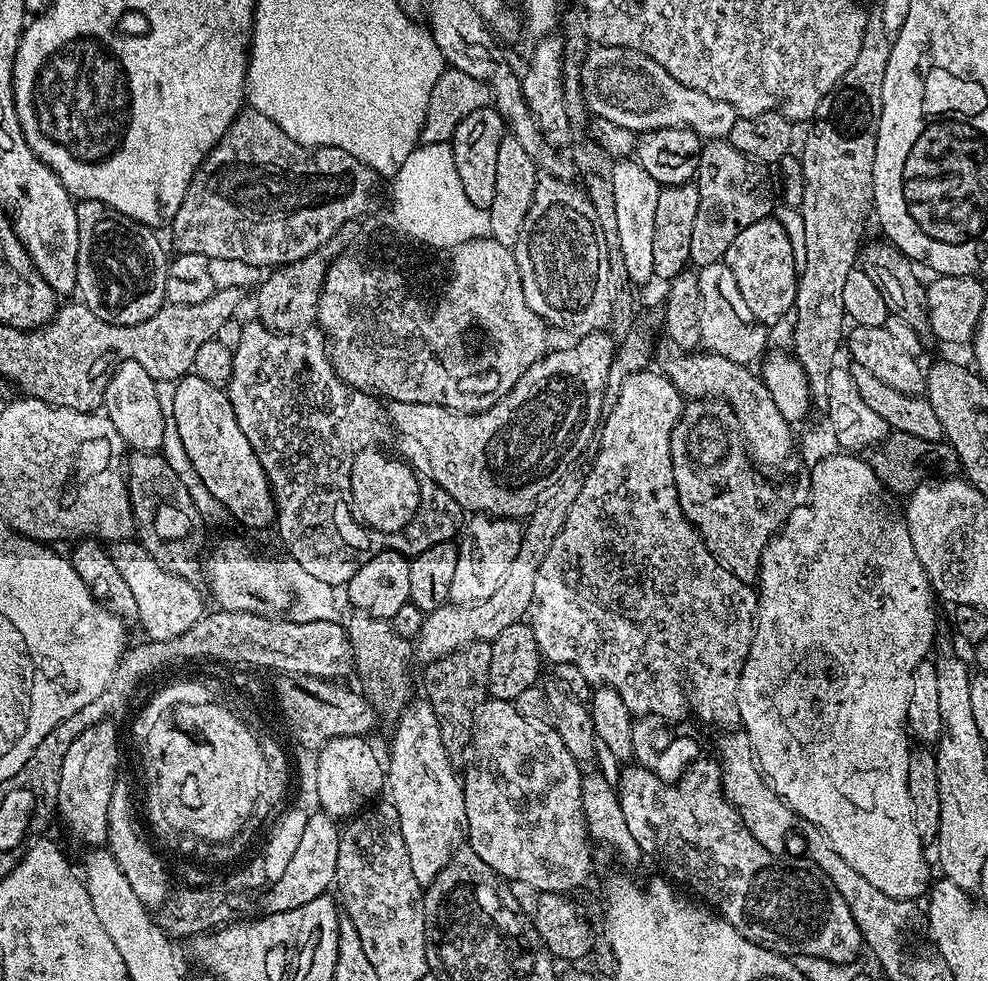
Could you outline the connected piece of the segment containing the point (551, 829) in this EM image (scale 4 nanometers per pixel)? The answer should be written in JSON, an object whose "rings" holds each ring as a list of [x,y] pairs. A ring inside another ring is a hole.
{"rings":[[[489,698],[480,705],[476,717],[472,723],[472,742],[470,745],[470,757],[472,761],[468,769],[462,772],[462,787],[464,789],[464,818],[466,821],[466,844],[490,866],[509,882],[523,881],[534,886],[539,893],[556,892],[561,894],[572,894],[575,888],[580,888],[588,880],[592,872],[592,854],[588,850],[590,837],[588,826],[584,823],[584,807],[580,797],[580,782],[582,779],[581,765],[570,754],[562,738],[551,726],[541,726],[539,723],[522,718],[520,711],[516,709],[511,700],[498,700]]]}

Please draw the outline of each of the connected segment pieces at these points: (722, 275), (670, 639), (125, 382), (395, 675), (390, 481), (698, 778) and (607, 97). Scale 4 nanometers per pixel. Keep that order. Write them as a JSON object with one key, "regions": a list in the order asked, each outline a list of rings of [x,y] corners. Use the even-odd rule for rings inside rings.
{"regions":[[[[723,262],[711,264],[699,269],[698,275],[701,294],[699,316],[700,344],[709,352],[718,354],[722,358],[730,358],[730,362],[738,362],[748,366],[753,363],[751,360],[759,361],[768,348],[766,346],[768,344],[769,329],[763,324],[757,324],[751,319],[745,318],[738,307],[737,301],[733,297],[732,301],[720,289],[723,284],[726,284],[726,286],[732,284],[730,266]]],[[[652,371],[630,374],[630,378],[622,382],[614,408],[603,419],[602,427],[599,429],[598,447],[587,470],[581,492],[570,506],[569,516],[562,526],[561,533],[554,538],[549,554],[538,569],[533,600],[527,615],[534,630],[534,638],[538,642],[538,650],[547,663],[549,660],[552,666],[578,666],[578,670],[582,670],[582,678],[586,678],[589,685],[607,686],[618,690],[622,702],[626,702],[633,714],[655,714],[667,718],[671,712],[686,711],[688,696],[684,693],[683,684],[688,683],[692,684],[692,704],[702,719],[736,722],[740,719],[738,697],[742,670],[756,633],[758,592],[752,584],[740,581],[730,569],[720,564],[718,558],[704,545],[704,540],[696,527],[683,514],[682,506],[679,505],[678,490],[675,488],[674,466],[671,464],[671,434],[686,404],[679,390],[663,371]]],[[[121,360],[109,375],[108,385],[104,388],[103,411],[110,418],[110,422],[114,422],[114,430],[118,430],[118,434],[124,439],[125,445],[137,452],[159,453],[163,446],[163,438],[166,435],[166,428],[164,429],[166,421],[162,414],[162,406],[158,402],[156,385],[157,381],[152,380],[150,374],[146,374],[146,370],[142,370],[142,366],[138,366],[138,362]]],[[[356,612],[349,620],[346,620],[346,631],[348,641],[352,643],[352,663],[355,675],[360,675],[360,680],[364,683],[363,696],[375,708],[376,715],[381,721],[399,720],[414,696],[412,680],[408,677],[408,659],[410,661],[413,659],[413,645],[403,640],[394,631],[389,621],[368,616],[364,612]]],[[[359,450],[351,470],[353,516],[365,527],[380,532],[401,533],[415,515],[420,500],[420,481],[416,470],[407,461],[396,459],[378,450]]],[[[697,758],[693,760],[692,765],[675,782],[658,778],[650,770],[639,766],[631,766],[632,768],[624,768],[621,770],[620,784],[618,783],[618,795],[620,805],[622,806],[622,818],[626,818],[626,827],[630,829],[630,834],[633,836],[634,842],[638,842],[641,853],[645,857],[653,856],[669,872],[667,875],[677,885],[683,886],[693,897],[699,898],[707,907],[719,912],[723,920],[730,922],[730,926],[734,926],[734,930],[738,930],[746,939],[753,940],[755,944],[789,958],[804,956],[803,958],[830,960],[834,964],[846,964],[855,961],[857,959],[855,956],[859,954],[860,948],[862,952],[864,939],[858,930],[858,922],[854,922],[854,914],[850,914],[850,906],[846,906],[846,898],[842,898],[842,894],[838,894],[834,882],[830,882],[830,878],[826,878],[826,874],[822,874],[820,868],[807,866],[808,868],[800,868],[795,872],[790,865],[783,864],[780,861],[781,857],[777,853],[766,850],[766,846],[762,846],[758,842],[758,838],[754,838],[754,834],[750,834],[750,830],[746,830],[746,826],[742,822],[742,818],[734,810],[734,806],[730,806],[730,802],[724,797],[724,790],[720,781],[719,763],[715,759],[712,759],[713,761],[704,759]]],[[[596,46],[591,50],[593,52],[585,58],[584,65],[580,68],[580,88],[584,91],[584,100],[593,112],[593,117],[609,120],[637,134],[659,128],[689,128],[701,138],[727,138],[730,130],[734,130],[738,113],[734,106],[730,106],[730,102],[715,100],[698,90],[682,86],[682,82],[675,80],[663,66],[654,62],[654,58],[629,48]]]]}

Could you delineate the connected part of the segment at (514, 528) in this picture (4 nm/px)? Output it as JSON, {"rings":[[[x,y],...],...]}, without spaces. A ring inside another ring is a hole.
{"rings":[[[476,514],[469,520],[465,523],[457,545],[457,569],[454,570],[453,581],[450,584],[449,599],[460,604],[482,601],[496,592],[504,573],[518,554],[522,534],[521,523],[511,517]]]}

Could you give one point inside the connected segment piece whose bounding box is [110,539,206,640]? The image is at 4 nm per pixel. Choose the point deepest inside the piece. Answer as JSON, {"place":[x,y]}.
{"place":[168,605]}

